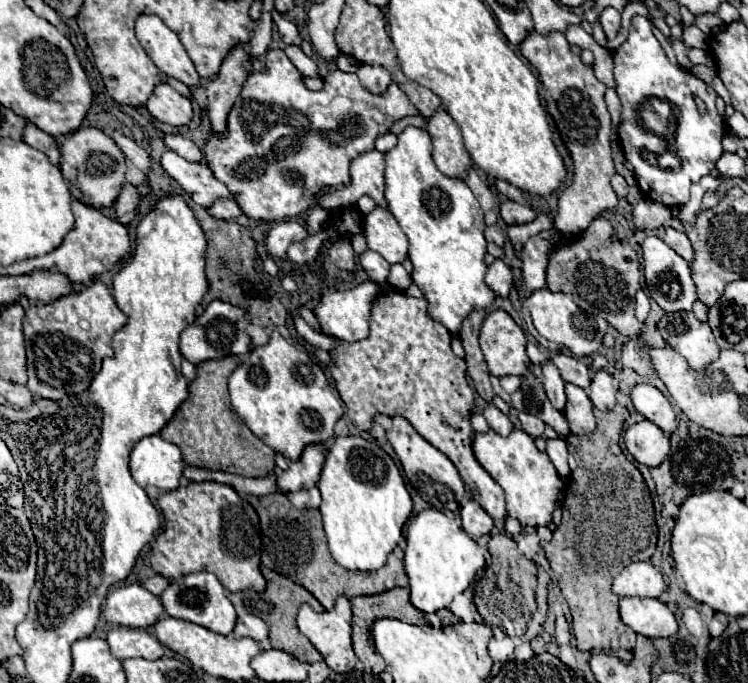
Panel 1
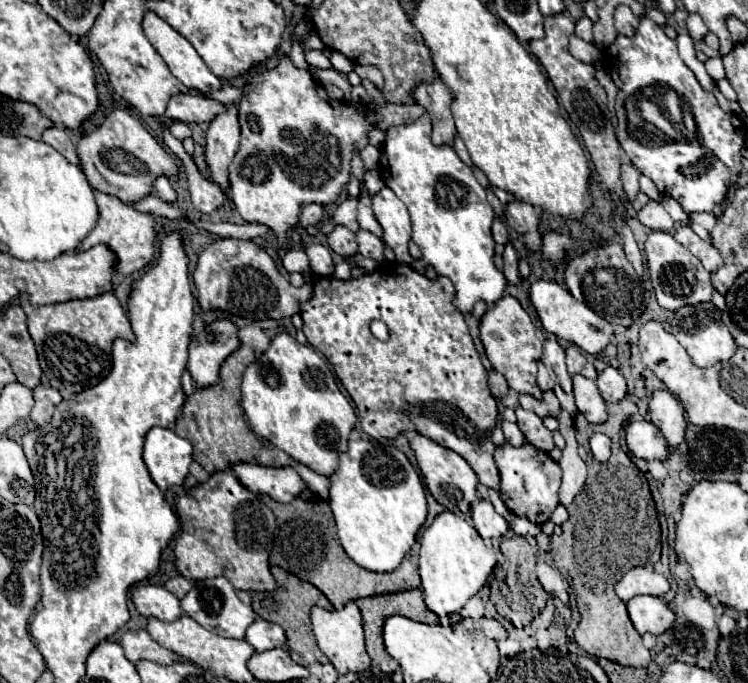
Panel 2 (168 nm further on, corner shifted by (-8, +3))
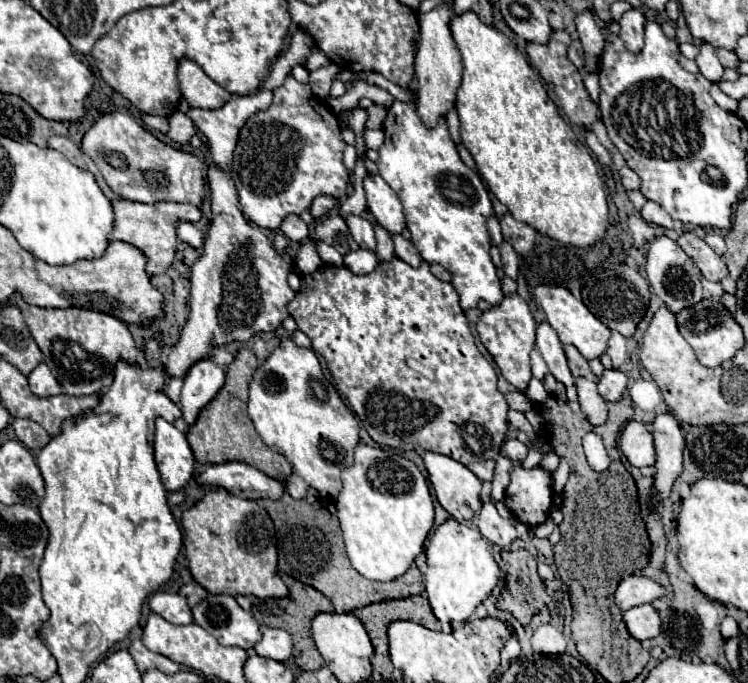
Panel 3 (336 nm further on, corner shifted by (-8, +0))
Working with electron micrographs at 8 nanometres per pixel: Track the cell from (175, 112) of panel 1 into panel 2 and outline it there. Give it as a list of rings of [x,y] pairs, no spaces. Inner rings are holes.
[[[189,93],[173,95],[165,109],[167,119],[183,123],[207,123],[219,113],[223,113],[221,103],[207,97],[195,97]]]

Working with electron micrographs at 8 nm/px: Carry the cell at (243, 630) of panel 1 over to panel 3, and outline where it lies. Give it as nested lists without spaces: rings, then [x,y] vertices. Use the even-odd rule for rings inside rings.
[[[261,626],[263,638],[255,644],[255,652],[259,656],[277,660],[277,662],[287,662],[293,654],[293,638],[279,628],[267,628]]]

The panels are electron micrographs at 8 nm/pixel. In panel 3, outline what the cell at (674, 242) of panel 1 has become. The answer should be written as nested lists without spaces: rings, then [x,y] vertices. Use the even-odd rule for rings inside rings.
[[[685,232],[679,236],[677,244],[683,248],[683,252],[695,262],[695,266],[701,270],[703,278],[711,282],[721,282],[727,276],[727,266],[721,260],[719,254],[715,254],[707,242],[693,232]]]

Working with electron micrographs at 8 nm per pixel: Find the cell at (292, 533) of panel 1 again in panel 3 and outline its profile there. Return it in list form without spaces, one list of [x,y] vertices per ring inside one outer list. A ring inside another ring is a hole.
[[[287,492],[279,498],[279,500],[261,500],[261,506],[269,512],[273,524],[275,524],[275,530],[277,530],[277,546],[279,546],[279,570],[293,576],[295,580],[303,582],[303,584],[309,584],[313,586],[315,590],[319,590],[321,594],[325,594],[333,606],[335,606],[335,612],[341,614],[341,612],[353,612],[357,608],[363,608],[363,606],[369,606],[373,602],[383,602],[383,600],[393,600],[393,598],[409,598],[409,596],[415,596],[415,594],[421,594],[425,590],[423,586],[423,576],[419,572],[417,566],[411,566],[403,576],[391,580],[391,582],[375,582],[375,580],[367,580],[363,578],[349,562],[347,558],[347,552],[343,550],[343,536],[341,536],[341,528],[339,528],[339,520],[333,512],[333,502],[317,502],[317,504],[307,504],[305,500],[295,500],[291,498]]]

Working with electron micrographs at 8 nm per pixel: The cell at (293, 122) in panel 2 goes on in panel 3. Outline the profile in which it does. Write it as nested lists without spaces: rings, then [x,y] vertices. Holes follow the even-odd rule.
[[[289,74],[283,86],[275,88],[273,104],[245,122],[243,138],[239,134],[231,178],[239,194],[241,212],[261,228],[279,228],[287,214],[303,214],[303,210],[307,210],[313,198],[319,194],[331,194],[333,198],[345,196],[349,172],[343,164],[343,150],[345,142],[341,138],[337,116],[325,110],[325,106],[311,94],[307,84],[297,82],[293,74]]]

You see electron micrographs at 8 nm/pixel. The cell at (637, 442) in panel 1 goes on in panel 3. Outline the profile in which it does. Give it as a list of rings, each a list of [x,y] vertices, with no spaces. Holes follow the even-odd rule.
[[[629,420],[621,438],[619,438],[619,448],[629,460],[629,464],[641,468],[641,466],[651,466],[655,462],[655,446],[653,446],[653,436],[645,428],[645,424]]]

